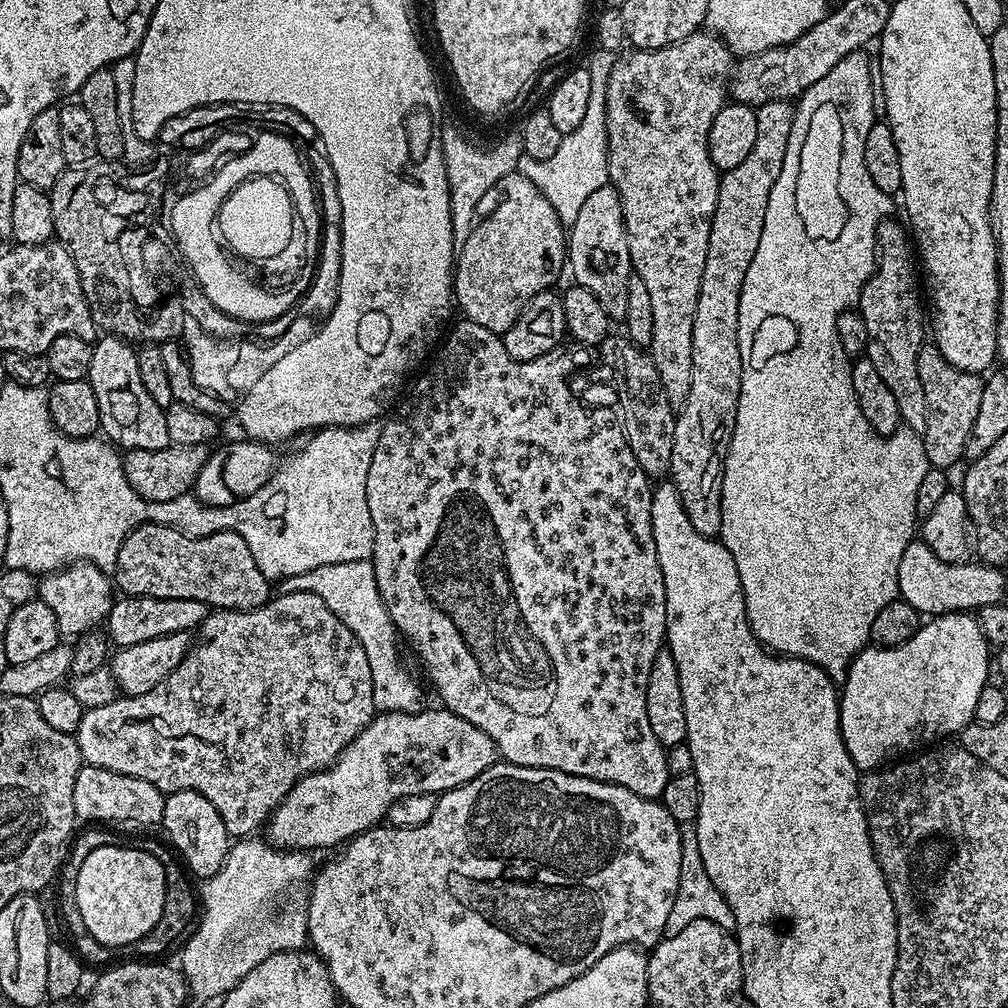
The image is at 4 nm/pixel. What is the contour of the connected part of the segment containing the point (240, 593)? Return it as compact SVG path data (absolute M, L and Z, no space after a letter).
M142 524L129 532L116 555L114 584L124 596L190 598L220 610L261 608L270 599L270 581L258 570L250 546L236 532L215 532L209 536L187 536L167 524Z

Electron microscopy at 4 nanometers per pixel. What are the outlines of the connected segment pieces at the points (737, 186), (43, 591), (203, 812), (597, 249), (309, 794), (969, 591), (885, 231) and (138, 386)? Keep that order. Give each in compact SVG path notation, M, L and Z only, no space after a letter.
M771 100L756 108L756 117L758 130L750 154L720 177L718 203L710 226L710 246L706 250L706 270L702 270L694 314L694 382L690 382L690 394L679 409L673 432L671 483L676 485L682 506L690 522L694 522L694 530L713 538L719 537L722 526L724 459L734 434L742 386L738 302L746 270L750 270L750 262L754 262L754 250L758 250L758 238L762 238L762 222L766 218L770 190L785 175L790 159L786 154L786 146L794 126L796 104L790 100Z
M87 562L69 564L47 573L38 584L39 599L44 600L50 610L54 610L54 616L58 618L58 630L64 638L79 638L85 632L103 625L114 603L112 592L114 593L114 584L109 573Z
M194 790L167 793L164 797L163 828L169 842L173 844L171 847L193 877L210 877L222 867L229 851L230 837L218 810L214 810L214 806L210 806L202 794Z
M605 186L594 190L594 194L590 194L590 198L586 198L585 204L582 205L582 210L578 210L578 218L574 218L574 222L570 226L570 235L567 237L566 243L568 245L568 254L566 257L567 263L570 265L570 272L574 277L575 283L582 285L586 290L590 290L590 294L596 296L598 302L602 302L602 306L608 311L609 317L622 318L626 314L626 298L628 297L628 277L633 275L632 259L630 258L630 246L628 245L628 230L624 225L624 210L622 208L622 202L620 201L620 195L616 192L616 189L611 186Z
M436 706L420 713L380 712L342 750L342 754L327 768L303 776L286 794L286 798L271 814L266 825L267 839L281 849L315 850L343 845L361 832L375 828L387 817L390 806L398 798L410 794L434 792L443 794L465 784L497 763L496 744L478 726Z
M914 538L902 552L898 566L899 597L914 606L922 616L937 616L972 612L983 605L1000 604L1005 601L1006 578L1004 570L997 565L980 560L962 563L944 562L923 540Z
M889 218L883 220L876 228L878 267L862 290L858 311L866 322L866 330L868 331L866 359L874 362L878 374L882 374L882 382L886 382L886 386L890 386L890 391L893 392L894 398L898 402L898 414L903 427L913 428L922 434L926 430L928 411L926 410L926 390L922 390L922 378L918 378L918 354L921 346L926 343L926 308L925 305L924 308L920 305L922 280L921 277L920 280L916 277L918 256L914 251L909 229L901 221L900 224L896 218Z
M101 335L92 344L90 370L86 378L94 390L94 398L98 398L100 428L113 445L124 450L162 450L169 447L164 409L150 398L150 394L146 394L146 386L142 386L142 378L138 374L136 348L129 341L121 340L119 336Z

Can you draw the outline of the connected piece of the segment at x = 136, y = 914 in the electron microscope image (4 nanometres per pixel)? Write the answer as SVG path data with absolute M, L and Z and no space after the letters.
M104 844L93 852L88 852L80 860L80 869L76 875L74 891L76 905L80 911L82 927L93 936L97 945L108 948L124 948L135 946L142 937L154 930L154 926L162 918L162 910L166 902L166 874L164 863L154 851L143 852L140 848L123 848L120 844Z

